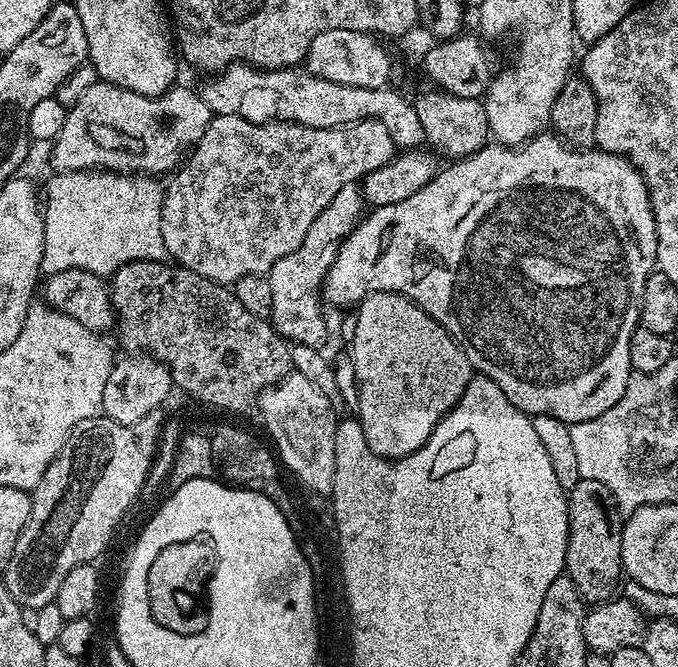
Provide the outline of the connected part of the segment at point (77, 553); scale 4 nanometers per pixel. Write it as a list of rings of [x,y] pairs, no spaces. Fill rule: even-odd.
[[[160,410],[151,412],[150,414],[146,414],[146,418],[138,418],[138,422],[134,422],[133,424],[119,424],[111,420],[109,416],[97,414],[86,418],[82,422],[78,422],[78,426],[74,426],[74,430],[66,438],[62,450],[50,462],[46,474],[42,474],[42,482],[38,482],[38,486],[33,488],[30,493],[32,497],[30,518],[26,522],[26,526],[18,538],[18,546],[14,546],[14,554],[10,558],[6,570],[2,573],[2,583],[6,586],[10,598],[14,598],[14,602],[20,605],[21,609],[35,610],[53,603],[58,594],[58,586],[62,586],[62,578],[66,578],[66,574],[70,574],[70,570],[74,570],[74,566],[78,566],[79,564],[91,564],[99,561],[98,558],[103,554],[104,547],[112,540],[112,531],[119,526],[120,519],[128,512],[128,507],[130,507],[131,504],[133,507],[133,505],[137,503],[142,486],[146,482],[152,460],[156,456],[156,445],[160,443],[160,430],[163,428],[166,419],[165,413],[162,413],[163,411]]]

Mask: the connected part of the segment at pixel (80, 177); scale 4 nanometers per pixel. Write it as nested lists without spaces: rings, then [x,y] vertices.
[[[89,170],[87,172],[56,172],[48,180],[48,185],[42,188],[42,211],[44,214],[44,253],[40,263],[41,273],[51,274],[62,270],[86,270],[95,276],[111,277],[122,266],[139,260],[164,260],[168,256],[166,242],[162,242],[162,202],[164,201],[164,188],[159,179],[148,174],[121,174],[107,170]]]

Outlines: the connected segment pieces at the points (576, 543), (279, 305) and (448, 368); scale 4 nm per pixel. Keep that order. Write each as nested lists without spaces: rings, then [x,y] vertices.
[[[581,480],[567,493],[568,545],[564,572],[574,582],[585,605],[595,606],[613,599],[616,579],[621,579],[622,530],[620,509],[602,482]]]
[[[359,183],[342,186],[342,190],[334,194],[332,202],[326,206],[326,210],[322,210],[322,214],[318,214],[318,218],[314,218],[314,222],[310,222],[310,230],[306,230],[302,246],[278,258],[278,262],[274,262],[274,266],[266,273],[273,303],[270,315],[272,327],[293,345],[301,344],[319,350],[327,349],[328,344],[328,320],[324,317],[325,305],[322,303],[324,279],[338,254],[341,241],[341,237],[336,236],[336,211],[339,207],[344,208],[340,216],[344,219],[345,233],[354,231],[366,212],[364,193],[360,191]]]
[[[372,292],[371,295],[360,302],[356,311],[358,311],[358,314],[352,332],[350,359],[355,368],[357,381],[356,406],[358,406],[358,413],[356,413],[356,418],[362,426],[363,438],[366,439],[366,444],[370,446],[371,452],[384,460],[397,460],[398,458],[408,457],[410,454],[417,452],[429,440],[430,434],[436,429],[441,418],[460,401],[466,386],[473,378],[473,366],[469,359],[466,358],[465,352],[457,346],[447,330],[438,322],[434,322],[425,311],[422,311],[419,306],[411,300],[407,300],[399,292]]]

